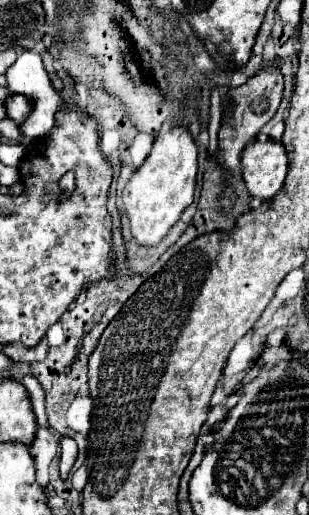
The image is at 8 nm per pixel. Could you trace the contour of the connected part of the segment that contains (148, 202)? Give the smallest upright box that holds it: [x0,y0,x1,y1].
[123,120,197,246]

